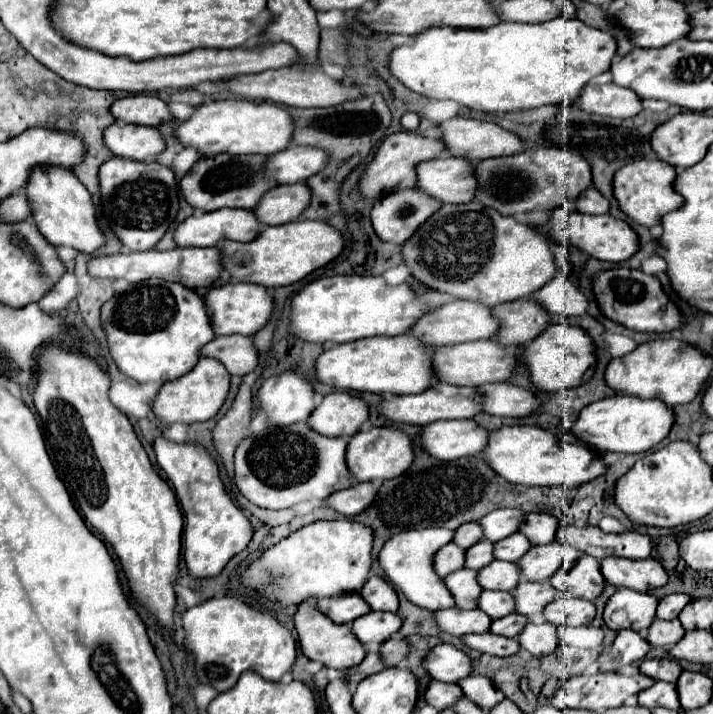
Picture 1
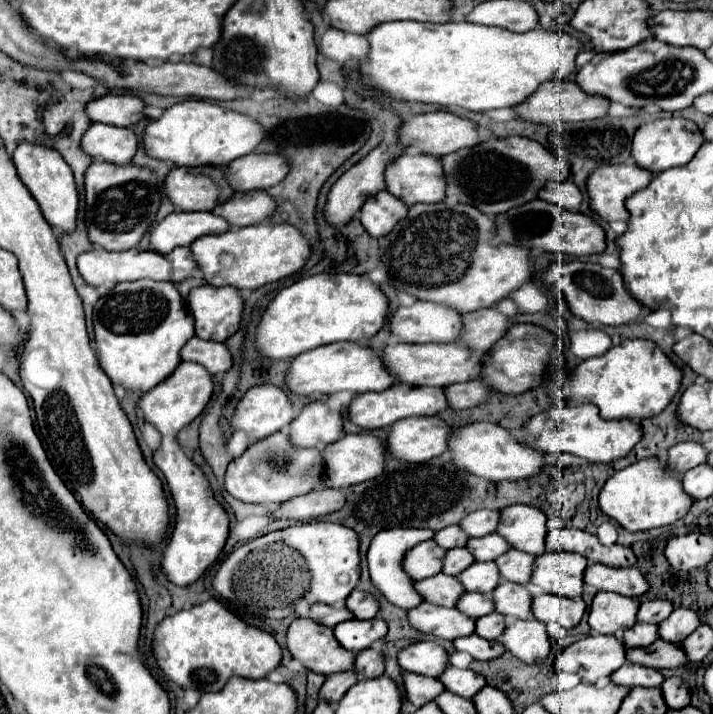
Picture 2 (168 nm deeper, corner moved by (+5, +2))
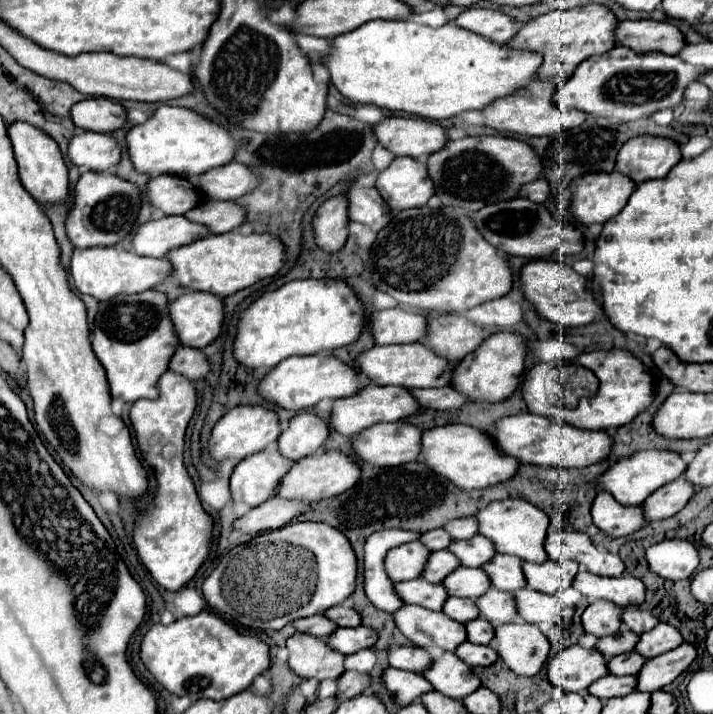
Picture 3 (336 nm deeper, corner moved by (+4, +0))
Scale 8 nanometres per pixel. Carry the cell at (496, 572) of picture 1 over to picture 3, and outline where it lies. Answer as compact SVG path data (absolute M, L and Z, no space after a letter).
M456 567L450 577L442 581L446 591L454 597L466 597L466 599L478 599L486 589L490 587L488 577L482 573L480 567Z

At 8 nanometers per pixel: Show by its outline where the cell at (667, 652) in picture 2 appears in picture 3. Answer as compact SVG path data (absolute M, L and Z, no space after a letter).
M622 653L618 657L612 657L606 667L608 667L608 673L610 675L636 675L638 669L642 669L644 665L644 657L638 657L638 653Z

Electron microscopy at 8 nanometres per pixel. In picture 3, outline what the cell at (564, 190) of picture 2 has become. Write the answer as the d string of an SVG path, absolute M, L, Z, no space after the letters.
M536 179L536 181L530 181L526 185L522 185L518 197L526 197L530 201L536 201L536 203L544 203L548 197L550 197L552 189L550 189L550 183L546 183L546 179Z

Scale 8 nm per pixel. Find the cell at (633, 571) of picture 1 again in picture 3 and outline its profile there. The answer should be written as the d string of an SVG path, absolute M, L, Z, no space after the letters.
M578 573L572 587L580 591L590 601L604 599L612 601L614 605L626 609L626 607L638 607L644 601L644 585L636 577L622 575L622 577L598 577L594 573Z

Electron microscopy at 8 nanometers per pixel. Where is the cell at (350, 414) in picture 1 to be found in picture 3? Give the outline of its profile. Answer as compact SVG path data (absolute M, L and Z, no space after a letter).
M298 413L288 429L278 437L278 451L288 461L300 461L312 455L328 437L328 425L314 413Z

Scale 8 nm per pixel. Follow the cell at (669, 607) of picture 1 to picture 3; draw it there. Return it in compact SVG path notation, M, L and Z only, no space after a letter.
M624 609L620 619L636 635L642 635L642 633L654 629L654 625L658 625L656 617L650 617L648 613L642 613L640 609Z

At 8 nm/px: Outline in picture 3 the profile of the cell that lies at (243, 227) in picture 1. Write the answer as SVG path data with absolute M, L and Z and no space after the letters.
M160 217L146 221L132 235L132 251L144 257L164 257L170 249L188 245L210 231L204 225L194 225L186 217Z

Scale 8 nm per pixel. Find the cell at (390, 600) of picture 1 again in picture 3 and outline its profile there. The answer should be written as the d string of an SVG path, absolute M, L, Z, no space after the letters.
M332 607L324 613L324 617L328 617L338 627L358 627L362 623L352 607Z

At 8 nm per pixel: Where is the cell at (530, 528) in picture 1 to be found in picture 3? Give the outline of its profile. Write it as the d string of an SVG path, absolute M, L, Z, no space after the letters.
M504 499L504 501L488 503L474 517L478 519L478 533L488 537L494 543L496 553L514 555L520 557L522 561L532 561L532 563L546 561L544 539L546 539L546 529L550 525L550 519L536 505L524 499Z

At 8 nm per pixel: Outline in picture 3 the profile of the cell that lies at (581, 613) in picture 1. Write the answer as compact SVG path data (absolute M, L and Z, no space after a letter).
M518 589L514 593L518 617L526 623L556 623L570 627L574 607L564 605L556 595L546 595L532 589Z

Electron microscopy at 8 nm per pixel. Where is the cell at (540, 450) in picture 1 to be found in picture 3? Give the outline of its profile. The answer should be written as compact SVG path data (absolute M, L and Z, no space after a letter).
M444 425L426 429L422 433L422 449L420 449L424 463L440 477L448 479L452 485L472 491L472 489L484 489L496 483L502 483L510 479L518 471L518 461L514 457L506 457L504 453L498 453L492 439L470 425Z

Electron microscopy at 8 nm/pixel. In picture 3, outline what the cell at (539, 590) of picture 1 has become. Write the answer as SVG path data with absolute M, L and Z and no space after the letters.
M490 587L482 597L478 597L476 605L480 609L480 617L490 621L494 627L502 623L510 623L516 617L514 595L506 591L498 591L494 587Z

